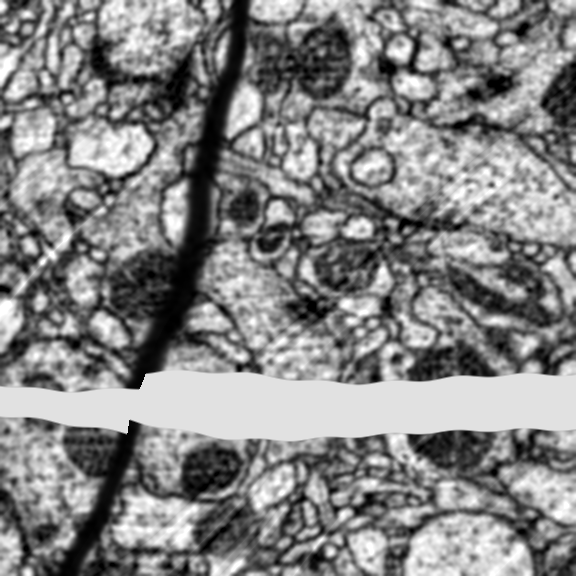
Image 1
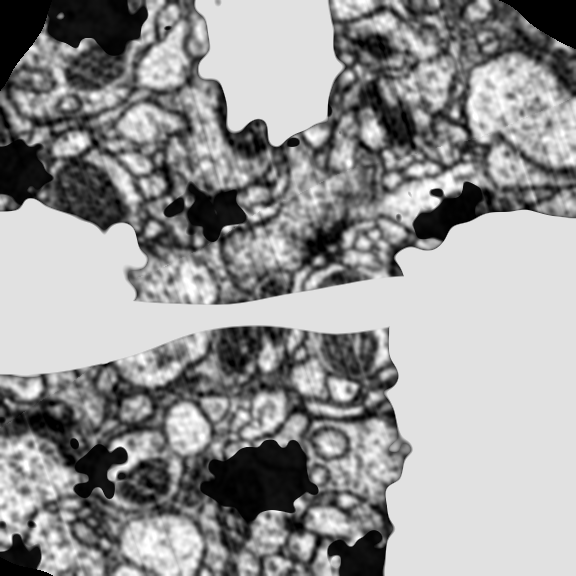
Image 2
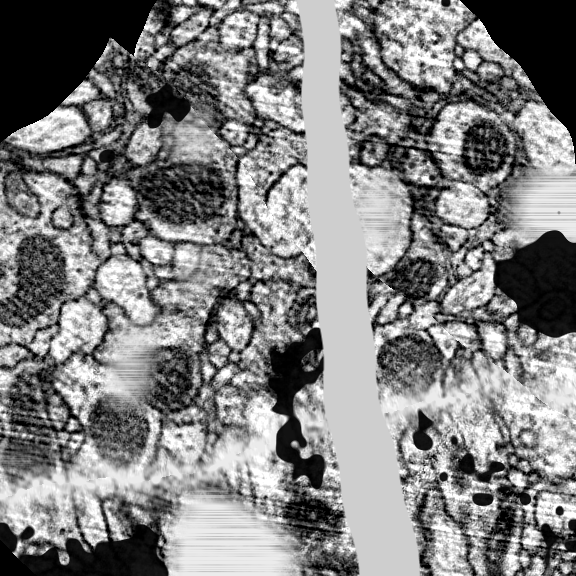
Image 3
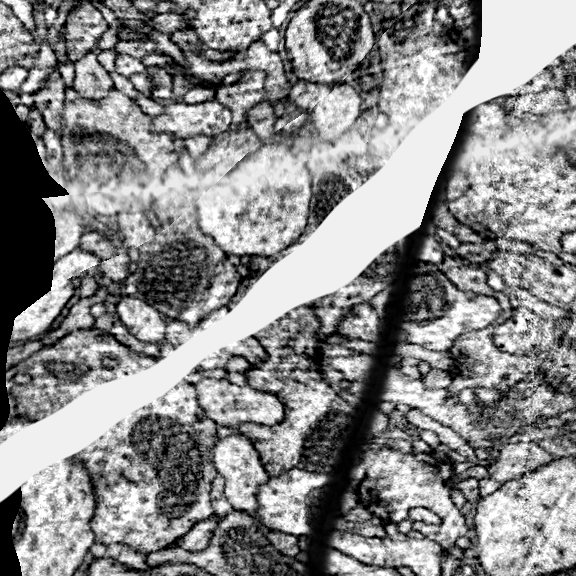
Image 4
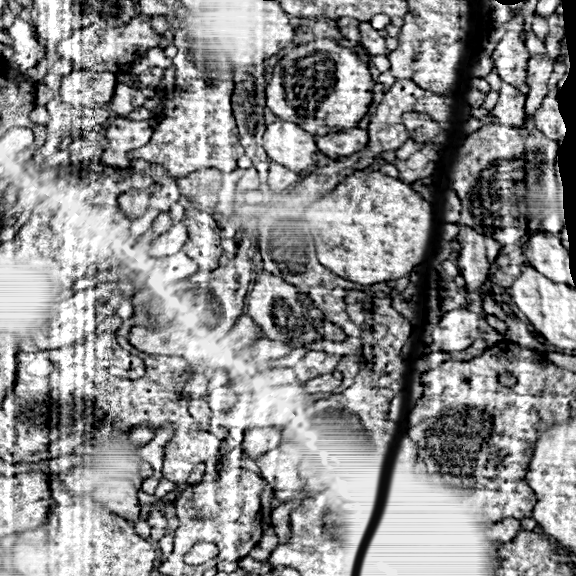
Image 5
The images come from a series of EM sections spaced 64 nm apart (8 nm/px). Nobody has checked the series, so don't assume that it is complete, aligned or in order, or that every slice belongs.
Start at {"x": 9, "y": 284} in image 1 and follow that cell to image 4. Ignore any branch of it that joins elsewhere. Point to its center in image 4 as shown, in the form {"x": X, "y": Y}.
{"x": 97, "y": 243}

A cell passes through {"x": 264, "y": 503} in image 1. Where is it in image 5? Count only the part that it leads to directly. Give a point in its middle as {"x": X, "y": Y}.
{"x": 281, "y": 466}

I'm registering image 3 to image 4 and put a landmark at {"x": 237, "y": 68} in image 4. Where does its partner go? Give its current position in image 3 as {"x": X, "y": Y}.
{"x": 389, "y": 91}

